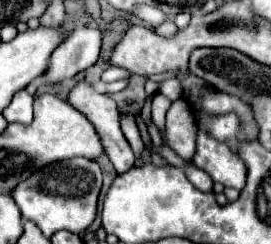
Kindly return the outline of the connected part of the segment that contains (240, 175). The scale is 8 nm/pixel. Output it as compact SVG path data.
M197 128L197 152L193 156L197 168L209 172L213 182L241 190L247 180L247 166L229 144L215 140L203 128Z

